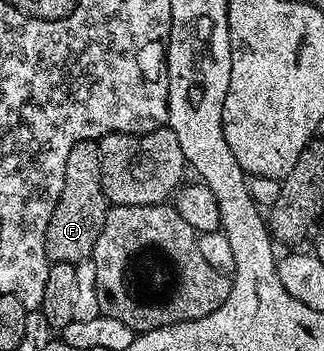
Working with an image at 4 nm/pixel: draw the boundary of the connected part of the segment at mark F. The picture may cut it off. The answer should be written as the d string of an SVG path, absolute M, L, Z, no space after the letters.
M99 141L74 144L74 148L70 148L70 156L66 156L62 196L58 196L58 204L46 228L46 252L49 263L89 261L94 252L94 244L98 244L98 232L102 232L109 205L102 192Z

